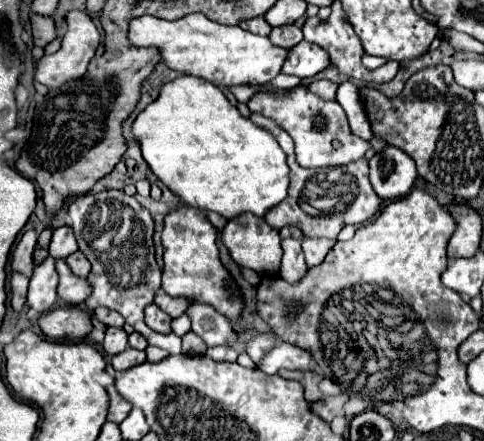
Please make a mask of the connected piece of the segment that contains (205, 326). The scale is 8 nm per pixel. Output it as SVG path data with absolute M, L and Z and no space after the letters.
M193 302L187 310L193 322L193 332L203 338L207 346L219 346L219 344L233 344L237 340L235 330L231 328L231 322L221 316L213 306L209 304L197 304Z

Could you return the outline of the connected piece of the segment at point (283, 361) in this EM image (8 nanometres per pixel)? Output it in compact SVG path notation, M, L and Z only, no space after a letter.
M281 342L277 346L273 346L273 350L269 350L269 354L265 354L265 358L261 358L261 362L257 364L259 370L263 370L265 374L277 374L281 368L285 370L313 370L313 358L309 356L309 352Z

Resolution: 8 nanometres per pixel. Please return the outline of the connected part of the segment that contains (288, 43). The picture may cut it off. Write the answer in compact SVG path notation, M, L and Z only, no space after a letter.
M289 24L289 26L279 26L279 28L273 28L269 38L281 46L281 48L293 48L295 44L299 44L303 40L303 32L301 28L297 28L295 24Z

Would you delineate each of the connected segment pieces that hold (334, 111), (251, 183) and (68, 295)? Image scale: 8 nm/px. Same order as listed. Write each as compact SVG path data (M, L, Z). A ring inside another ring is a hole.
M297 86L285 94L257 92L247 102L251 112L259 112L267 118L273 118L295 142L297 164L303 168L325 168L325 166L343 166L353 160L359 160L367 150L369 142L355 136L349 128L347 114L339 102L327 102L317 94L309 92L307 86ZM333 140L339 140L339 148L333 148Z
M181 76L167 82L161 88L159 98L137 116L133 134L141 142L143 158L153 174L193 208L213 210L229 220L243 212L253 212L259 216L259 198L277 196L281 202L281 196L287 196L289 168L285 162L285 152L277 140L269 134L269 130L241 116L235 104L231 104L227 96L207 80L197 76Z
M57 260L57 274L59 274L59 286L57 286L57 294L69 302L69 304L81 304L89 298L91 294L91 286L87 280L77 278L69 266L65 264L65 260Z

